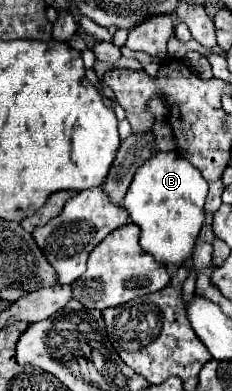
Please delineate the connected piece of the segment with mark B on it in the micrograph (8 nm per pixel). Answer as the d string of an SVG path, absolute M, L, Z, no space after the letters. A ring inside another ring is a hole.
M156 151L146 165L136 171L122 203L130 219L140 225L142 249L164 265L182 265L192 255L194 241L204 223L206 193L208 183L178 151Z

